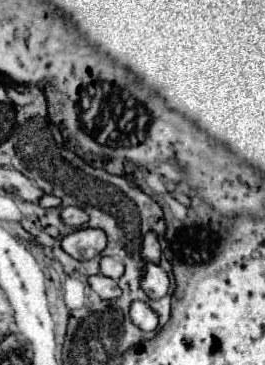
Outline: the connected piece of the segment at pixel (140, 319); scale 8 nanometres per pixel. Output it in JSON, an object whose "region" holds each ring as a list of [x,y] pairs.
{"region":[[[133,302],[129,308],[129,316],[133,324],[137,324],[137,328],[141,328],[143,332],[151,332],[157,328],[157,314],[143,302]]]}

